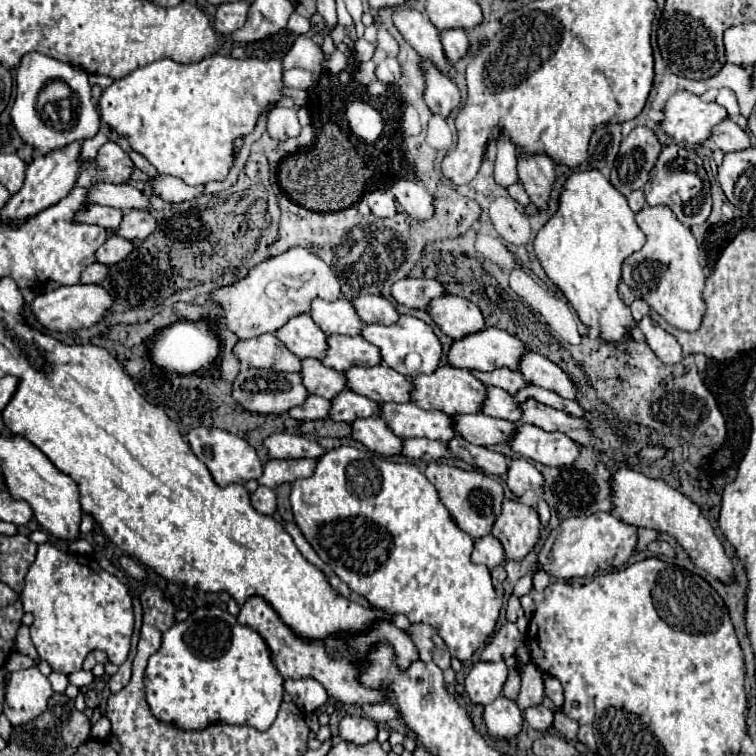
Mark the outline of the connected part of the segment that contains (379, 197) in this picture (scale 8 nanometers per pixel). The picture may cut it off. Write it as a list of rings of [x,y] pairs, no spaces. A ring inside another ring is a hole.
[[[382,191],[368,193],[366,203],[376,217],[394,217],[396,215],[396,203],[390,193],[382,193]]]

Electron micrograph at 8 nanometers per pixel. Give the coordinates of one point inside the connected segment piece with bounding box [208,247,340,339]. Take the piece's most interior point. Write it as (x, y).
(282, 286)

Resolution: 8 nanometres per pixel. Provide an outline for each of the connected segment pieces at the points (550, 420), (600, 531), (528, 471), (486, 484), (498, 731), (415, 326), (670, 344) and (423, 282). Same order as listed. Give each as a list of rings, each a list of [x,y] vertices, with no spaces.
[[[526,399],[524,403],[518,403],[520,411],[522,411],[522,419],[524,423],[536,425],[544,431],[560,431],[560,433],[570,433],[574,429],[588,429],[588,421],[586,419],[576,419],[570,417],[564,411],[556,411],[552,407],[546,407],[542,403],[538,403],[536,399]]]
[[[598,513],[586,519],[566,519],[550,531],[542,549],[538,551],[538,569],[556,579],[592,577],[598,571],[608,571],[626,563],[636,547],[636,527],[622,523],[612,513]]]
[[[514,459],[508,465],[506,473],[506,485],[514,495],[524,495],[526,491],[538,491],[542,489],[542,475],[536,471],[536,467],[526,459]]]
[[[428,463],[424,475],[438,489],[442,503],[450,511],[454,523],[464,533],[468,533],[470,537],[476,537],[476,539],[490,533],[494,519],[500,513],[502,499],[504,499],[504,491],[502,491],[500,481],[496,481],[494,477],[488,477],[480,471],[464,471],[454,465],[446,465],[446,463]]]
[[[500,695],[492,703],[484,707],[484,723],[488,727],[488,733],[498,739],[516,737],[522,729],[522,711],[514,701]]]
[[[400,315],[400,319],[398,319],[394,325],[380,325],[380,323],[364,325],[360,335],[362,335],[366,341],[370,341],[372,345],[376,345],[376,347],[380,349],[380,357],[382,357],[382,361],[384,361],[390,369],[394,369],[394,371],[398,371],[398,373],[402,373],[402,375],[412,375],[412,373],[406,369],[406,365],[404,365],[404,359],[406,359],[408,353],[420,355],[422,363],[420,363],[420,367],[418,367],[418,373],[432,373],[432,371],[436,371],[438,361],[440,361],[440,355],[442,355],[442,345],[440,345],[440,341],[438,341],[438,337],[434,335],[432,327],[426,325],[424,321],[420,321],[420,319],[416,319],[416,317],[408,317],[408,315]]]
[[[648,315],[638,323],[638,327],[642,329],[642,333],[644,333],[650,349],[656,353],[656,357],[662,363],[676,365],[676,363],[682,361],[684,355],[682,355],[682,349],[680,349],[678,341],[670,333],[666,333],[662,327],[658,327],[654,321],[650,321]]]
[[[402,279],[392,285],[392,297],[396,303],[412,307],[412,309],[426,309],[430,299],[444,295],[444,287],[434,279]]]

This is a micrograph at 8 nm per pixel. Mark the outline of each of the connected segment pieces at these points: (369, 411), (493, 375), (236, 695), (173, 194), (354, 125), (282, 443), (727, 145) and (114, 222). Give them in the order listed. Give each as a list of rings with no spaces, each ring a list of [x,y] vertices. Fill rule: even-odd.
[[[342,391],[340,395],[336,395],[330,407],[330,419],[332,421],[346,421],[352,423],[358,417],[372,417],[378,415],[378,403],[362,397],[362,395],[354,395],[354,391]]]
[[[500,367],[500,369],[488,371],[488,373],[472,371],[472,375],[474,375],[476,379],[480,379],[484,385],[500,387],[500,389],[504,389],[504,391],[510,393],[510,395],[516,395],[520,389],[526,387],[526,381],[522,379],[522,375],[520,375],[518,371],[508,369],[508,367]]]
[[[218,607],[198,609],[188,617],[188,621],[182,621],[164,633],[162,647],[148,661],[144,685],[152,713],[160,721],[174,721],[186,731],[202,729],[216,721],[250,725],[258,731],[266,731],[274,723],[284,695],[284,677],[278,673],[262,635],[240,625],[234,615]]]
[[[130,151],[132,161],[136,163],[136,167],[140,167],[146,175],[148,175],[148,183],[152,189],[152,195],[158,195],[162,201],[166,203],[182,203],[182,201],[190,201],[198,195],[204,193],[204,185],[196,185],[196,187],[188,187],[184,181],[172,177],[172,175],[162,175],[154,169],[154,165],[146,163],[146,159],[142,159],[138,153]]]
[[[350,97],[344,105],[344,113],[350,125],[350,131],[364,143],[374,145],[382,137],[382,129],[384,129],[382,113],[370,103]]]
[[[274,433],[264,439],[264,447],[268,449],[270,459],[318,459],[324,449],[302,435]]]
[[[724,119],[722,123],[718,123],[718,125],[712,129],[710,141],[716,143],[716,147],[720,147],[724,153],[740,151],[740,149],[750,147],[748,135],[746,135],[744,129],[740,129],[732,119]]]
[[[88,205],[76,211],[74,221],[76,223],[86,223],[86,225],[98,225],[104,229],[116,229],[122,219],[122,211],[112,209],[112,207],[102,207],[102,205]]]

